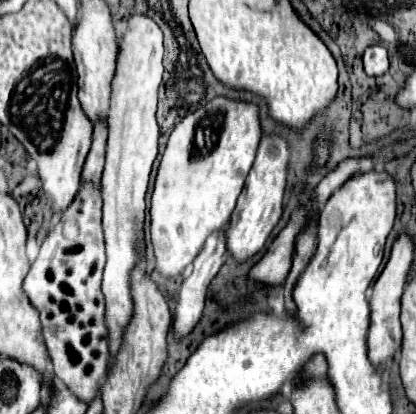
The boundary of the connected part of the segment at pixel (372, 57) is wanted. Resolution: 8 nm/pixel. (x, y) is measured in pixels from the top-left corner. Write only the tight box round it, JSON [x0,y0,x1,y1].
[364,45,388,75]

